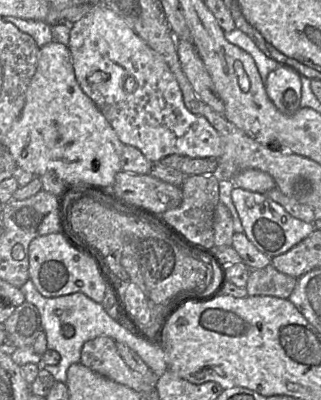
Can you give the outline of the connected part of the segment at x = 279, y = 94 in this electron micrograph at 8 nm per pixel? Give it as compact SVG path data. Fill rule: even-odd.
M286 65L271 71L264 86L269 99L283 114L292 115L300 108L301 75Z

